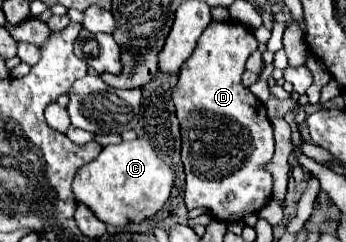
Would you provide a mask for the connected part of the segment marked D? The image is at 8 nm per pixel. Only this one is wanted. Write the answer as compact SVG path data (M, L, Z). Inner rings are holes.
M212 21L198 39L190 61L184 61L178 83L172 89L172 101L182 133L182 163L186 171L184 201L188 209L206 209L214 219L224 223L238 223L244 217L258 213L272 199L272 175L266 171L266 163L274 155L274 129L266 115L266 107L258 101L250 89L242 85L242 73L246 59L256 51L258 41L250 27L236 21ZM228 193L234 193L234 201L228 201Z

